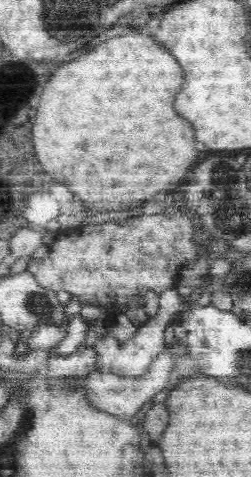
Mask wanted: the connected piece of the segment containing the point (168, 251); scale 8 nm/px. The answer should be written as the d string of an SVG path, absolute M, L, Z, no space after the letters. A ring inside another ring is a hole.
M144 214L140 218L126 218L124 226L112 221L80 225L69 232L59 231L46 258L30 260L27 272L33 274L45 289L55 293L68 292L82 302L100 302L100 306L110 312L114 310L114 300L122 304L146 290L164 292L174 289L180 268L186 262L208 254L202 246L194 246L194 232L192 218L184 214Z

